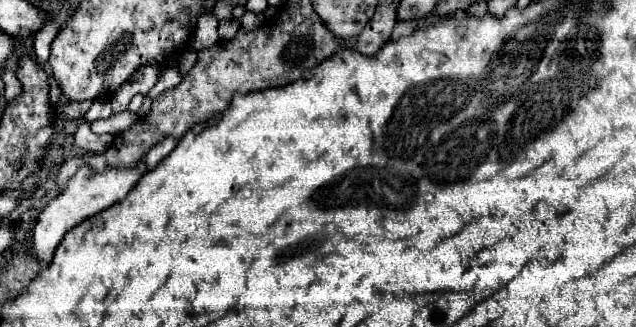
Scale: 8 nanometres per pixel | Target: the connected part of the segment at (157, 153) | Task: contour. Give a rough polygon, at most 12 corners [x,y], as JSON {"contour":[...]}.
{"contour":[[176,138],[162,140],[144,156],[148,170],[174,150]]}

